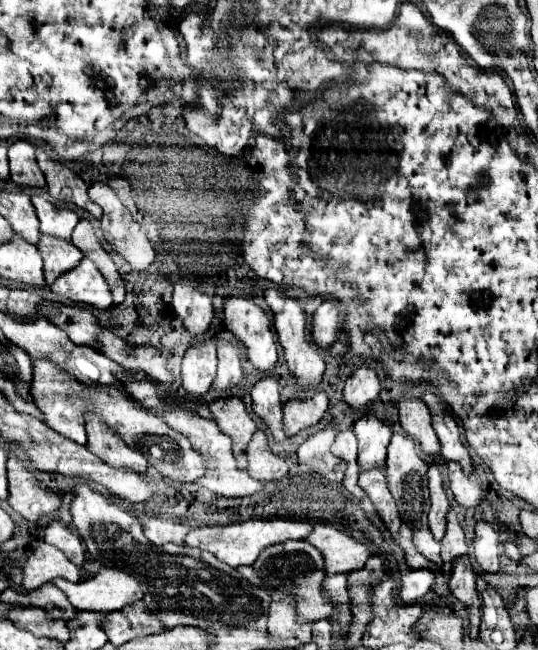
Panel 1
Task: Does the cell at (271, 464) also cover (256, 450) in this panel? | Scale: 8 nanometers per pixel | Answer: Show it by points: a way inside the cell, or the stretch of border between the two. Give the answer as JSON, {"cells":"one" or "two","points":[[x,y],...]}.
{"cells":"one","points":[[262,460]]}

